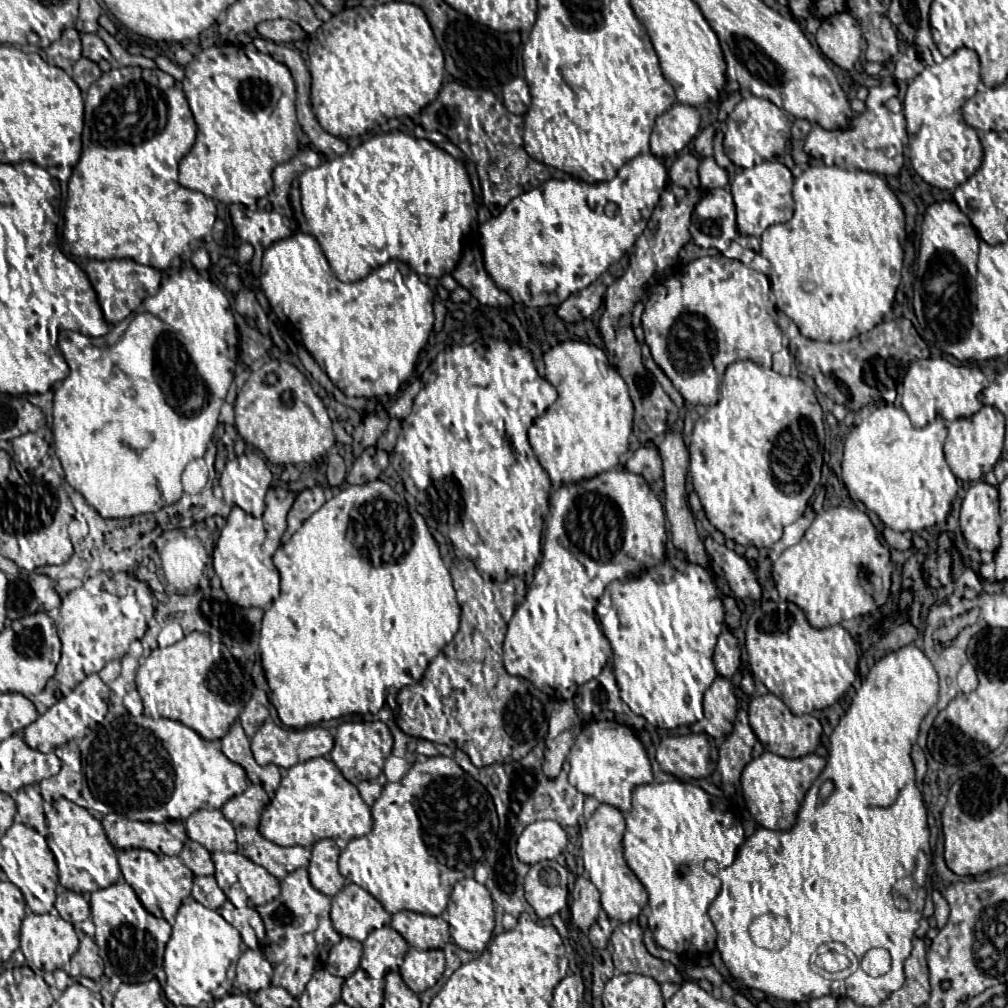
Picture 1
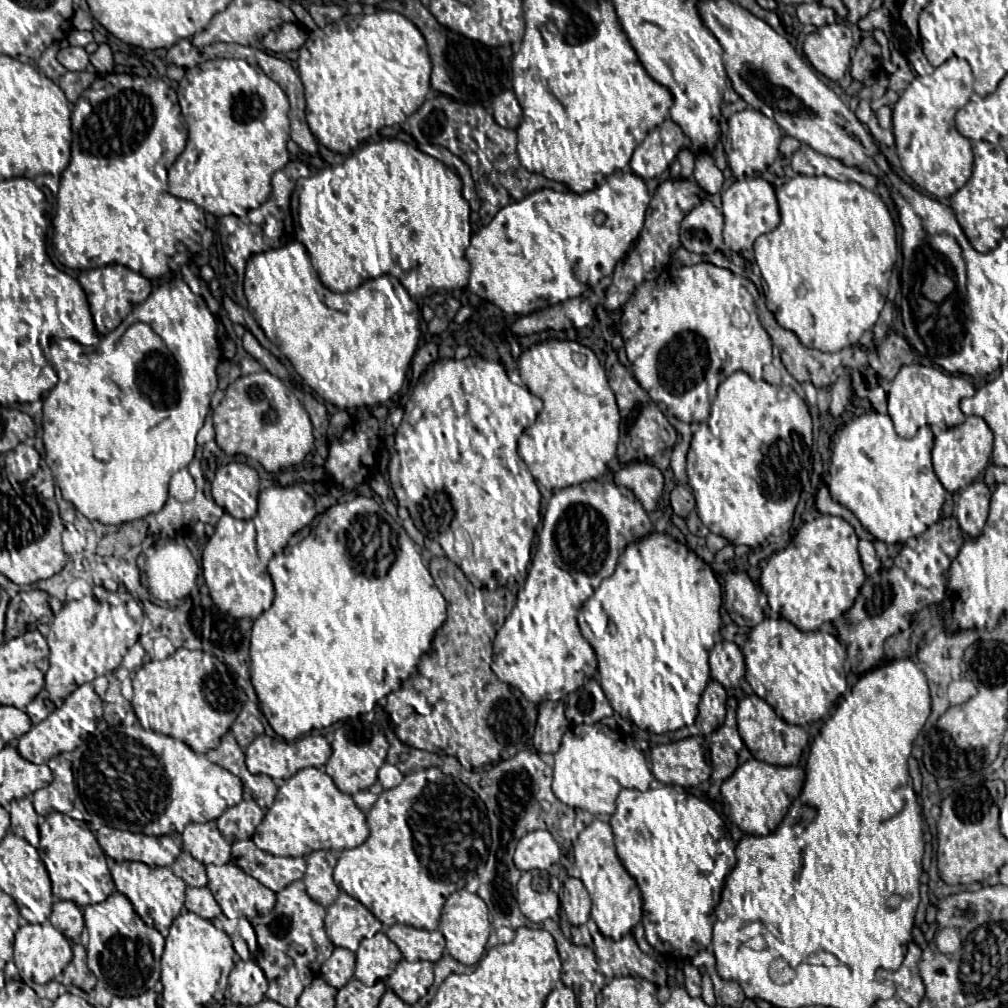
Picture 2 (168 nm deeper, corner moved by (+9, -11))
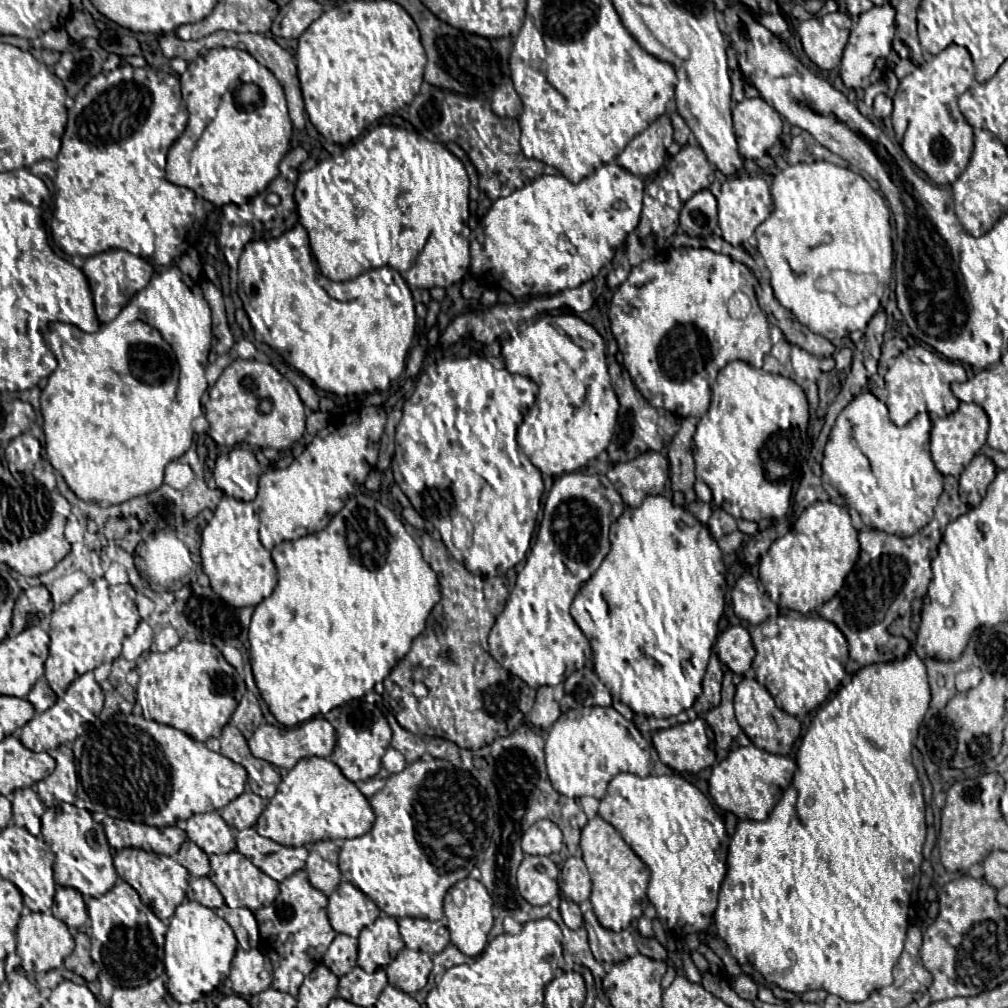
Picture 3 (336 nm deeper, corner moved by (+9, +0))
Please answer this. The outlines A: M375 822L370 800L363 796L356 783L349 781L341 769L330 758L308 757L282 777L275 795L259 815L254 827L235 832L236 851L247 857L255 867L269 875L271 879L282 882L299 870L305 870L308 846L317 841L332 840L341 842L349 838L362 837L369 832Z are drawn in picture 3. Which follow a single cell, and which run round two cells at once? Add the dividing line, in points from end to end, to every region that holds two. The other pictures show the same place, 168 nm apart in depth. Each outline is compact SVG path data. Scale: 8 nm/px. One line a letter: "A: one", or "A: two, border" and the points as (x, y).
A: two, border (254, 827), (261, 835), (271, 838), (280, 844), (287, 846), (304, 845), (306, 847)

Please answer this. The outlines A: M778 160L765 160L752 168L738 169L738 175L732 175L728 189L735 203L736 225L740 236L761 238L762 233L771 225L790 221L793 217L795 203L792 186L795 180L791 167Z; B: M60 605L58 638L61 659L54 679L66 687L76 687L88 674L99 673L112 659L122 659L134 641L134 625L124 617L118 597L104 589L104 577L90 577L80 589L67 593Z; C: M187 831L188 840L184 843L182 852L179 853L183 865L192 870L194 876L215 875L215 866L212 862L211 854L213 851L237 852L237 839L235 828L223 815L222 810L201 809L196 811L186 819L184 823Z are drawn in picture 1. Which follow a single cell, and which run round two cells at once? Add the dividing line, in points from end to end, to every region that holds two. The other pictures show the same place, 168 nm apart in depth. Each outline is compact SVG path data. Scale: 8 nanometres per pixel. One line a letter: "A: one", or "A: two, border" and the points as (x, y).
A: one
B: one
C: two, border (189, 837), (191, 840), (199, 842), (211, 853)

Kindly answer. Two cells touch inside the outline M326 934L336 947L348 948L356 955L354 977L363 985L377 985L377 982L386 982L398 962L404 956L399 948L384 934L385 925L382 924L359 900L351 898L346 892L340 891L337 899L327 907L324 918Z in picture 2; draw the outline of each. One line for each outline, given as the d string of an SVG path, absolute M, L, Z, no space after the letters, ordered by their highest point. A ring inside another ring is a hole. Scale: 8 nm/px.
M340 891L337 899L327 907L324 918L326 934L336 947L356 952L361 940L372 938L385 930L382 924L359 900Z
M384 930L372 938L361 940L355 955L354 977L366 986L386 982L398 962L404 958L399 948L384 934Z

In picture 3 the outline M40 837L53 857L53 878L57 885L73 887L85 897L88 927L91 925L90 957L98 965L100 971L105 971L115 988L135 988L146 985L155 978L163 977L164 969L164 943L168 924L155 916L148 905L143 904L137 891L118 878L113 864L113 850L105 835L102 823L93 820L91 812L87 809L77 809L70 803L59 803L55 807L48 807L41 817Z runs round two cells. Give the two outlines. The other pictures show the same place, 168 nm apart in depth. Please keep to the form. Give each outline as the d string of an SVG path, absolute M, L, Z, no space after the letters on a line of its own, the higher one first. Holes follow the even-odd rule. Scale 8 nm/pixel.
M70 803L46 808L41 817L40 837L54 856L53 878L57 885L73 887L88 898L99 898L115 886L118 876L113 867L113 850L102 823L94 821L87 809L77 809Z
M118 878L115 886L99 898L85 897L87 914L89 918L88 927L91 925L90 936L90 957L98 965L100 971L105 971L111 979L115 988L135 988L146 985L155 978L163 977L164 969L164 943L168 924L155 916L155 913L148 905L143 904L137 891L127 884L123 879Z

